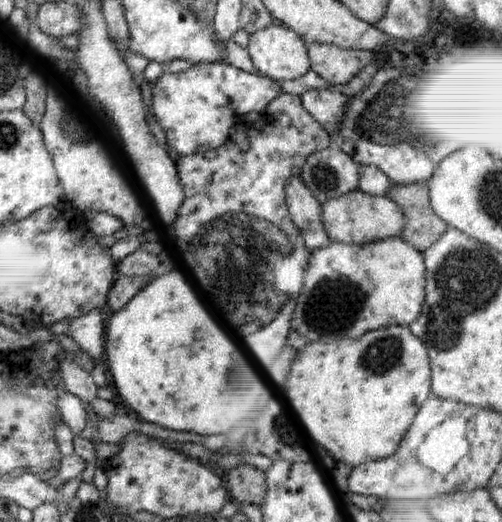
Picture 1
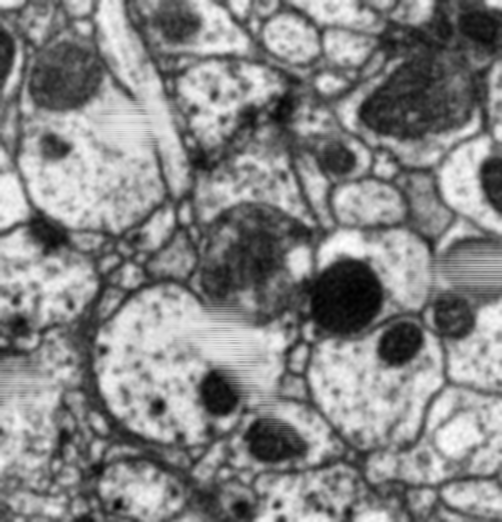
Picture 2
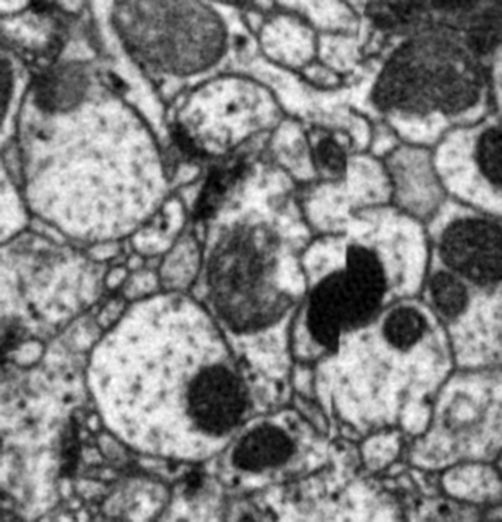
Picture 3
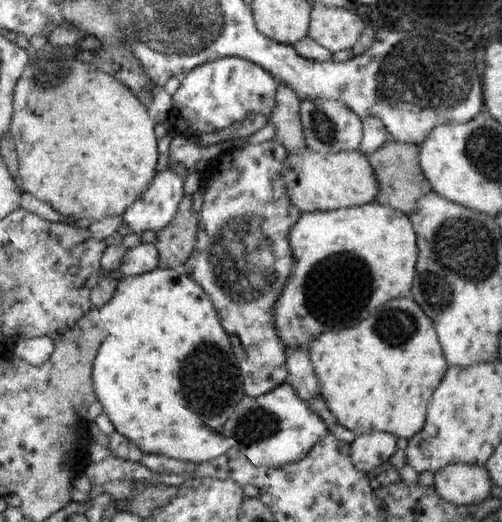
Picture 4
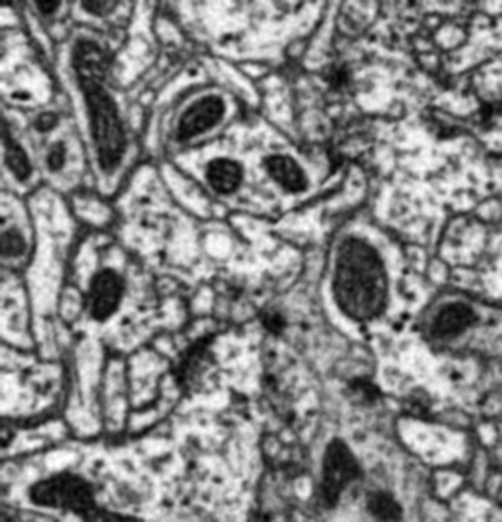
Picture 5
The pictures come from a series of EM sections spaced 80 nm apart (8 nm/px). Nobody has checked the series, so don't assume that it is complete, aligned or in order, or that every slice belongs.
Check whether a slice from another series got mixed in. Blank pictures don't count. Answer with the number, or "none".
5

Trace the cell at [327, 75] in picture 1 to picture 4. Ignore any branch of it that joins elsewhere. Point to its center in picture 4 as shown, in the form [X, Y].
[337, 30]

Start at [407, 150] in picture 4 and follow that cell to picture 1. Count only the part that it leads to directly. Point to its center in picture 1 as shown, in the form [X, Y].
[422, 228]

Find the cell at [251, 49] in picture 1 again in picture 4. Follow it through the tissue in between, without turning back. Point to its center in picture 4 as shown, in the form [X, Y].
[283, 16]

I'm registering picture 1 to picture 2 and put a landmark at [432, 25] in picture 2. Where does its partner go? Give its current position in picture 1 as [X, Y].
[421, 33]

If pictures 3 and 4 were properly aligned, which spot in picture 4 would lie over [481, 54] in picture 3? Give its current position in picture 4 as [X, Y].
[472, 57]

